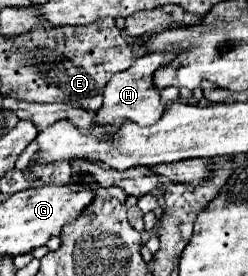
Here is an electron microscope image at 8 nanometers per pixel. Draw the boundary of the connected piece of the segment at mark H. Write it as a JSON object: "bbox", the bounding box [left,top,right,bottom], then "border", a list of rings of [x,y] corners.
{"bbox":[96,48,178,126],"border":[[[178,48],[150,52],[146,56],[136,58],[128,70],[118,72],[104,90],[104,106],[96,112],[96,124],[122,124],[122,120],[130,120],[140,126],[156,124],[162,118],[162,108],[166,106],[160,100],[160,90],[154,88],[154,72],[170,64],[170,60],[174,60],[176,54]]]}

